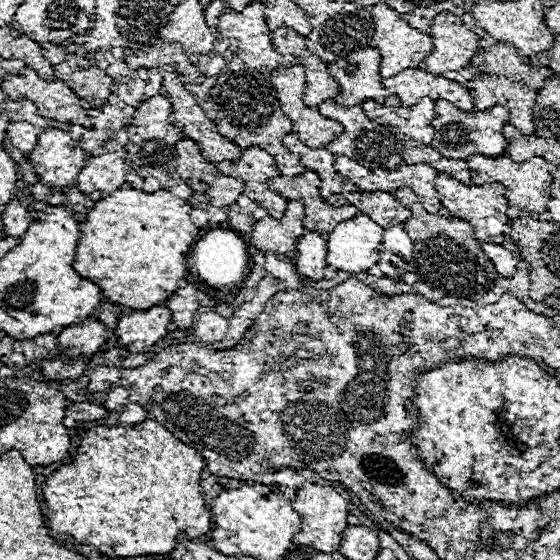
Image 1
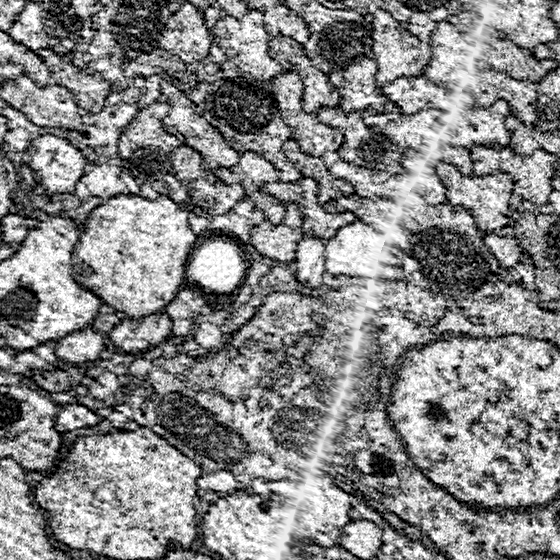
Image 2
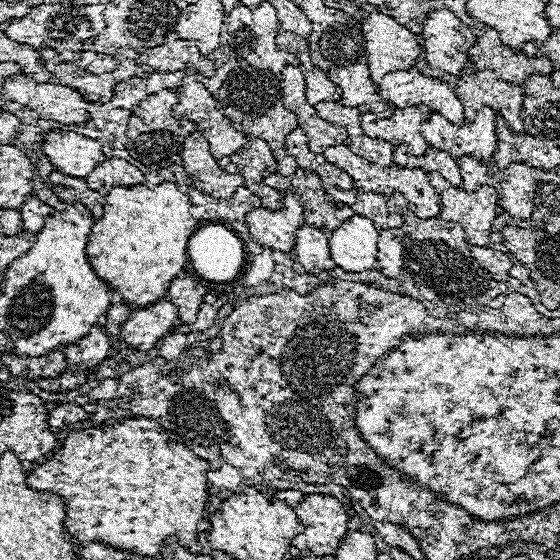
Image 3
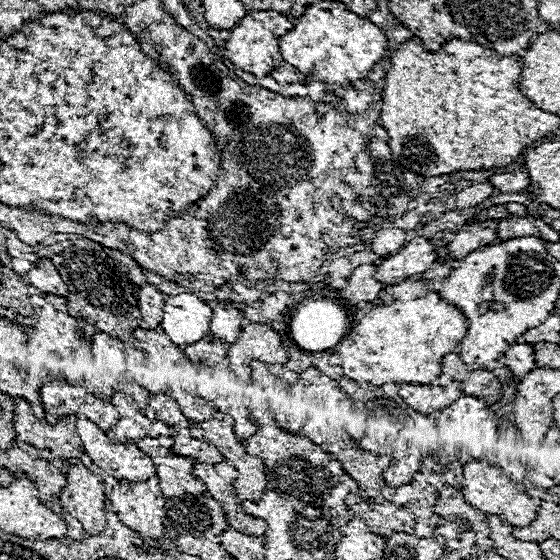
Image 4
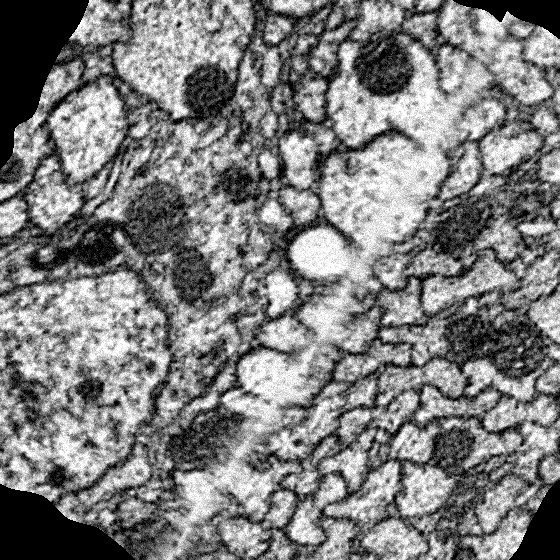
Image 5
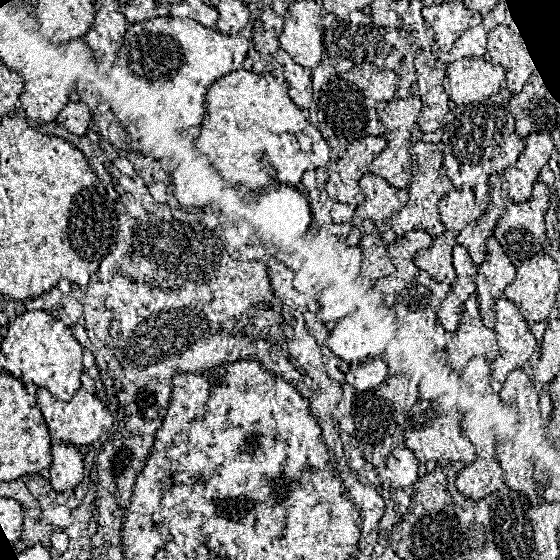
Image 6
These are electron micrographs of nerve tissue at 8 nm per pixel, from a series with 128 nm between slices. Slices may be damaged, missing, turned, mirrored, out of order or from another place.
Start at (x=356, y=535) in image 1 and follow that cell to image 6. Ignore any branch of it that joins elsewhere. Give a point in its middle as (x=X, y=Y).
(x=65, y=470)

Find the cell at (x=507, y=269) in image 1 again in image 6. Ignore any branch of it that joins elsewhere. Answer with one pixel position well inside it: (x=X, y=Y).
(x=401, y=469)

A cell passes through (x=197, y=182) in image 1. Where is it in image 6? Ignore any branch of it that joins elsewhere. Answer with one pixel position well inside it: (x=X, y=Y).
(x=342, y=177)

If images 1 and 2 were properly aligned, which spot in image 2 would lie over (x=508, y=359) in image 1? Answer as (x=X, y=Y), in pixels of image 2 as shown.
(x=511, y=352)

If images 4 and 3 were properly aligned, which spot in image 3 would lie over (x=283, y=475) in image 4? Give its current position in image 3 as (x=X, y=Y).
(x=267, y=92)

